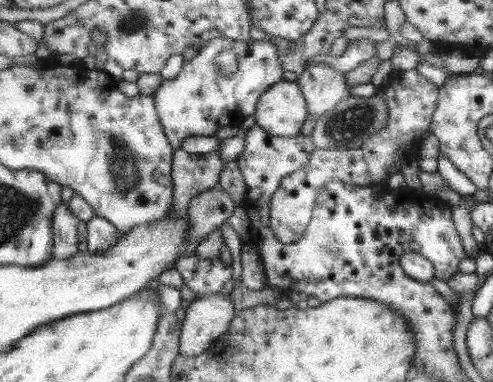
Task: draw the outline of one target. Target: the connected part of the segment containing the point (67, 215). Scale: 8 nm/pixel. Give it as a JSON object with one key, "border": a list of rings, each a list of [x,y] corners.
{"border":[[[63,202],[54,215],[54,259],[64,260],[79,252],[79,223],[81,220]]]}

